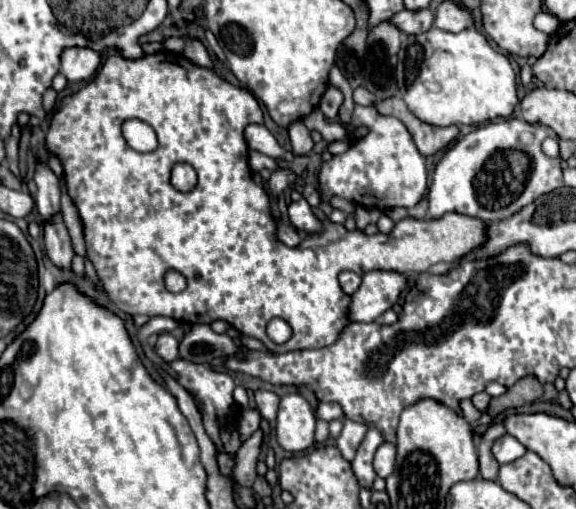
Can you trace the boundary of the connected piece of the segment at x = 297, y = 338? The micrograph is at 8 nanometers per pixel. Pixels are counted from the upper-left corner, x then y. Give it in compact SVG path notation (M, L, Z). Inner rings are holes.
M161 50L157 54L147 54L143 58L137 58L137 60L129 60L129 58L123 58L123 56L109 56L105 60L105 64L101 66L99 74L89 82L85 84L81 90L77 90L75 94L71 96L65 96L55 114L51 116L51 124L49 124L49 132L45 136L45 146L49 150L49 156L55 156L61 160L61 166L63 166L63 172L65 172L65 182L67 182L67 192L71 196L71 202L75 204L77 212L79 212L79 218L83 222L83 232L85 232L85 242L87 242L87 256L89 260L93 262L95 270L97 270L97 276L99 280L103 282L105 286L105 292L109 294L109 298L113 300L113 304L135 316L135 314L147 314L147 316L169 316L169 318L175 318L177 322L191 322L191 324L211 324L215 320L225 320L229 322L237 332L241 334L247 334L247 336L253 336L257 340L261 340L267 350L271 352L289 352L289 350L303 350L303 348L321 348L321 346L329 346L337 340L337 336L341 334L343 326L349 324L349 318L347 318L347 308L349 308L349 296L341 290L339 286L339 272L343 270L353 270L357 274L365 274L369 270L395 270L395 272L401 272L401 274L407 274L407 272L427 272L431 266L439 264L439 262L447 262L447 264L453 264L453 262L459 262L461 258L465 258L467 254L471 254L473 250L479 250L485 240L487 240L487 224L479 218L471 218L471 216L463 216L463 214L445 214L443 218L439 220L415 220L415 218L405 218L401 222L395 224L393 232L391 234L381 234L377 232L375 236L367 236L359 230L355 232L347 232L343 224L333 224L333 222L323 222L323 232L321 234L315 234L315 236L307 236L301 240L299 248L287 248L285 244L281 244L277 240L277 226L273 222L273 216L269 212L269 198L263 190L263 186L257 186L251 178L251 170L249 170L249 164L247 164L247 154L249 154L249 148L247 148L247 142L245 142L245 126L247 124L263 124L263 112L261 112L261 106L257 102L257 98L245 90L245 88L237 88L233 84L229 84L227 80L219 78L211 68L201 68L193 62L189 62L183 54L173 54L173 52L167 52L167 50ZM129 118L137 118L137 120L143 120L147 122L149 126L153 126L155 134L157 134L157 140L159 140L159 146L157 150L153 152L137 152L133 150L123 134L121 134L121 126L125 120ZM179 162L187 162L195 168L197 172L197 186L191 190L191 192L179 192L171 186L171 168ZM167 270L175 270L179 274L183 274L187 278L187 288L183 290L183 294L173 294L165 288L165 272ZM271 318L283 318L293 334L287 342L283 344L275 344L273 340L267 338L265 334L265 328L267 328L267 322Z

